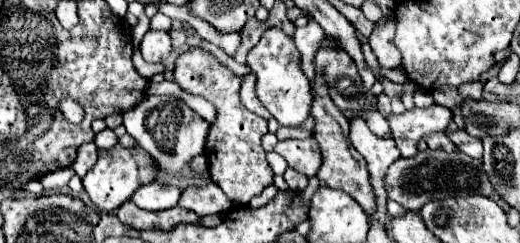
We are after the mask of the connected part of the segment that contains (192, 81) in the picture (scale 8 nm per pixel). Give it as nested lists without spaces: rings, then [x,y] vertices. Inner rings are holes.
[[[192,47],[176,59],[174,81],[188,93],[204,97],[216,107],[216,121],[210,125],[208,141],[206,141],[206,157],[210,161],[210,177],[212,181],[236,203],[248,205],[252,197],[260,195],[264,187],[272,185],[274,173],[266,161],[266,151],[260,143],[262,135],[268,133],[266,119],[254,115],[240,103],[240,83],[242,79],[228,71],[224,65],[216,61],[210,53]]]

